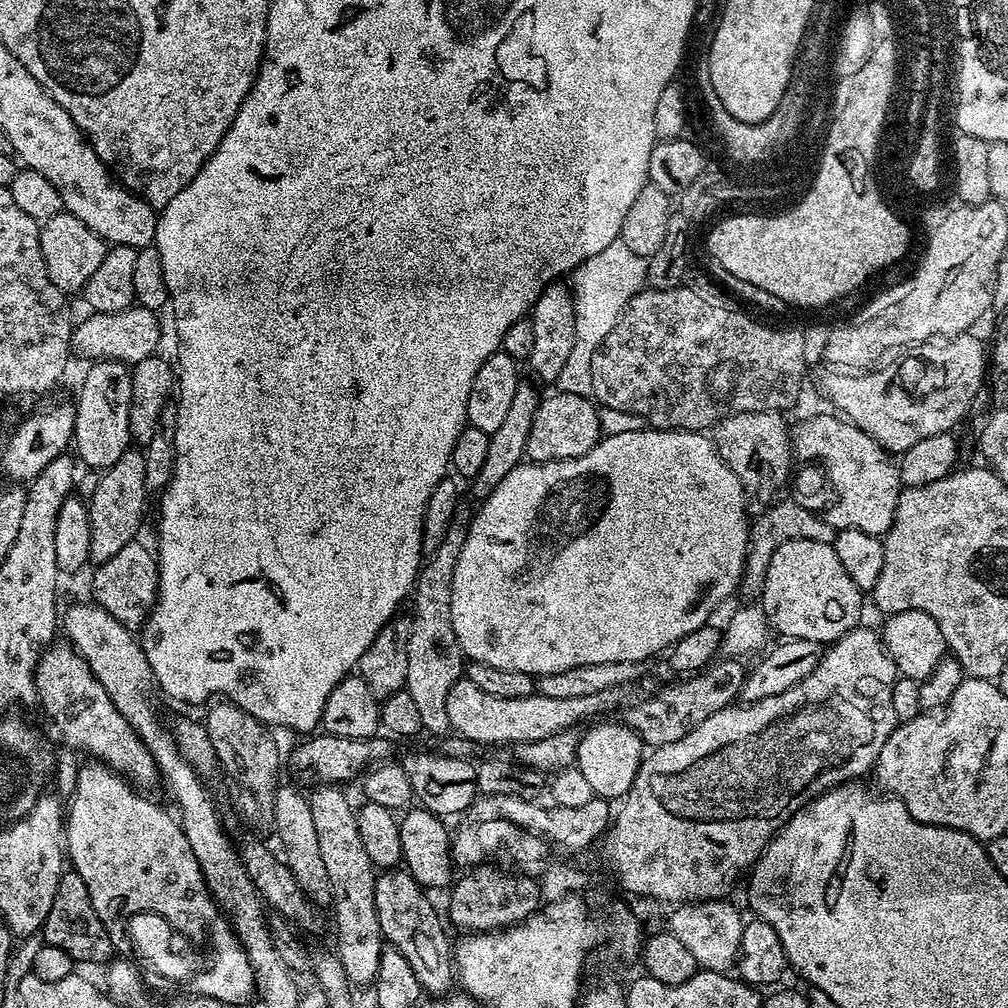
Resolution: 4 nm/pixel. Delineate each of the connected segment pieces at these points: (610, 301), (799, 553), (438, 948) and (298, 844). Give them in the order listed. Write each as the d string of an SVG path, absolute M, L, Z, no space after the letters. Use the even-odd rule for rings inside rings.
M619 242L606 246L602 254L594 254L594 258L582 262L575 272L571 273L570 287L576 306L576 337L574 350L570 350L570 358L566 358L566 366L562 366L562 374L558 374L554 382L555 391L592 396L592 355L600 348L606 334L614 330L632 295L645 287L647 275L648 265L645 257L634 254L634 250L629 250Z
M799 540L786 542L778 546L778 550L774 550L774 558L770 558L770 566L764 579L764 591L760 593L758 604L773 633L781 632L779 635L789 640L809 640L828 646L861 623L860 596L861 588L850 582L850 574L846 574L842 562L838 562L838 554L832 544Z
M384 870L377 875L374 902L384 939L410 962L421 993L437 998L449 995L454 988L454 944L451 939L448 941L444 933L445 921L442 916L440 921L428 896L429 893L406 870Z
M281 783L274 794L274 810L272 811L272 819L270 821L271 827L276 827L276 836L280 839L280 848L284 851L282 853L282 860L288 865L290 871L298 882L298 886L304 891L305 897L311 900L317 906L323 904L331 905L333 903L332 887L330 886L330 873L326 871L326 866L322 859L318 847L318 833L314 827L314 814L310 814L310 802L307 795L299 787L291 788L290 785Z

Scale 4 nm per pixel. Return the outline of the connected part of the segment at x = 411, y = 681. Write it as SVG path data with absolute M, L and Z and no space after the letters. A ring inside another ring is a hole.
M468 503L454 510L450 530L442 538L438 550L427 557L426 563L416 575L416 586L410 596L410 638L406 650L406 691L414 698L422 717L424 732L433 732L436 738L443 737L450 729L450 718L446 714L446 694L466 672L466 657L460 651L460 643L450 622L450 586L454 582L454 566L458 566L458 554L466 542L468 526L472 523L474 510Z

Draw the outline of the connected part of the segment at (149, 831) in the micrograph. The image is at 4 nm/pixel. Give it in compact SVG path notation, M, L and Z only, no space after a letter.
M88 762L88 765L85 763L78 774L77 789L74 790L66 806L67 859L70 861L74 871L82 878L82 882L86 882L86 890L88 891L90 902L94 906L98 918L104 920L105 929L112 930L112 927L116 924L116 912L120 912L125 908L128 914L137 913L141 910L145 912L156 912L158 915L163 916L177 933L185 932L188 936L200 936L203 932L208 932L208 940L212 943L212 957L208 960L208 969L206 969L205 972L200 972L196 977L194 977L195 975L191 977L191 980L193 979L192 984L196 987L193 989L201 996L209 996L210 998L218 999L219 1002L228 1003L231 1006L244 1004L251 996L252 998L255 997L258 992L258 977L255 967L252 961L249 960L248 953L244 951L235 931L230 927L229 921L222 915L217 901L214 899L212 893L209 892L208 885L204 882L204 875L200 869L200 864L194 858L194 850L190 850L190 842L186 842L186 834L183 828L180 827L179 819L177 819L175 815L172 817L166 809L159 808L154 801L147 800L144 796L147 795L141 794L133 785L129 784L120 773L113 772L112 769L108 768L106 765L99 762Z

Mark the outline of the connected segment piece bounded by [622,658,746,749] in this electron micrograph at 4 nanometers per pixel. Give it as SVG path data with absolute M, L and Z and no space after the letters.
M720 658L687 678L677 679L680 680L677 684L658 689L653 696L638 701L633 708L625 707L623 723L633 728L649 749L661 748L670 742L678 742L678 738L686 738L694 726L706 722L710 714L718 714L718 710L727 708L739 697L746 675L746 668L740 664L743 663L736 658Z

